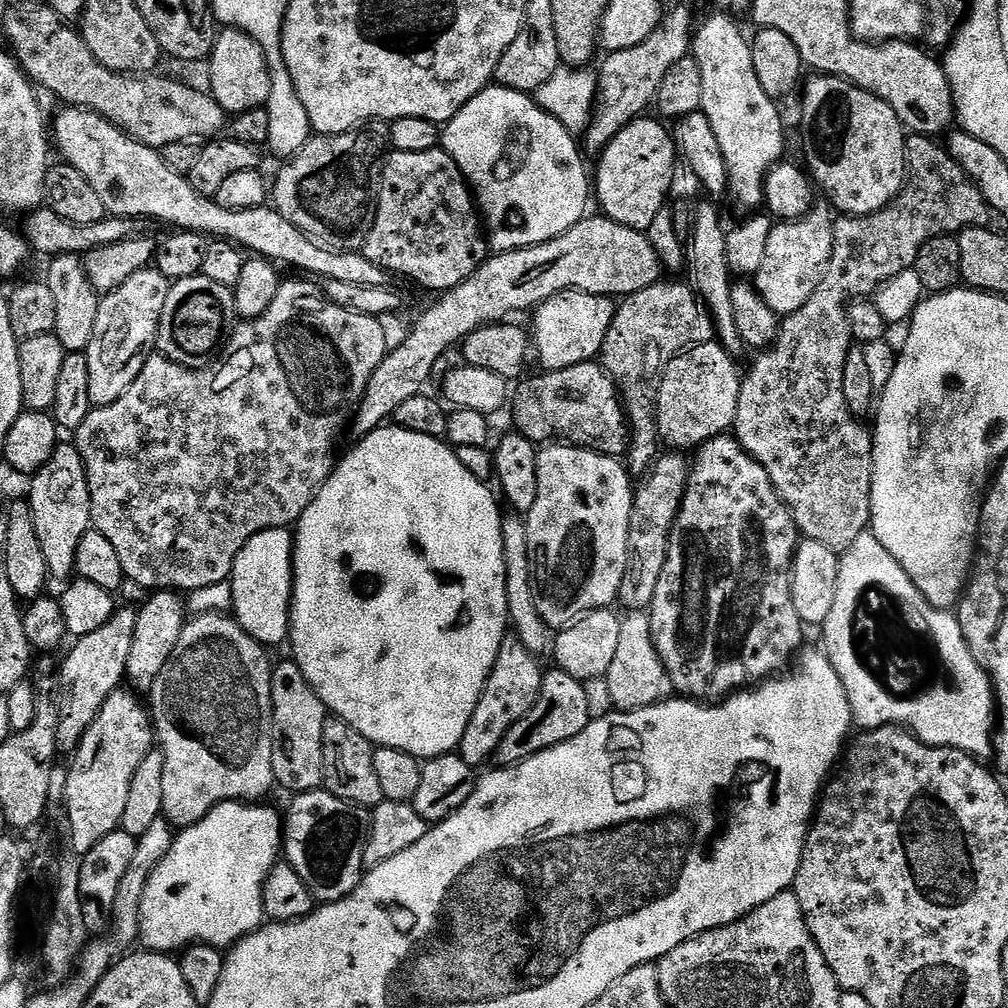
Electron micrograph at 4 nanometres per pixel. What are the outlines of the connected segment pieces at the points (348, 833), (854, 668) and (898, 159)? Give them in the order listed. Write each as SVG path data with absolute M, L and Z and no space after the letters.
M323 790L301 792L291 800L288 813L282 816L283 859L298 870L298 878L312 891L313 901L333 904L345 900L366 875L364 859L372 830L371 811L342 802L342 798Z
M871 531L862 533L858 538L840 556L840 569L836 579L836 589L834 598L830 606L830 614L822 626L824 632L823 651L826 653L829 662L834 666L842 686L846 690L846 698L850 702L852 711L852 723L857 729L867 730L870 728L887 728L895 726L897 728L906 728L912 735L916 736L923 744L928 744L932 748L953 748L958 752L964 752L973 758L982 758L980 756L991 757L994 752L994 693L992 691L992 682L987 672L970 654L970 646L960 629L959 619L951 611L935 608L922 598L918 586L910 582L906 570L898 566L898 562L878 542L878 538L872 535Z
M812 74L803 81L804 97L800 100L800 144L804 147L807 171L825 192L827 203L845 216L869 216L882 210L904 189L906 179L906 129L898 114L877 96L837 76Z

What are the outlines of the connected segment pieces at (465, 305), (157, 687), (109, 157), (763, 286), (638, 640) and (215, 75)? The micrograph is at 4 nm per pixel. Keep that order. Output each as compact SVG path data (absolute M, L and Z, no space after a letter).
M603 214L592 215L585 215L584 219L570 226L566 234L550 242L489 255L483 266L466 278L466 282L453 283L452 289L443 293L437 304L430 305L417 318L416 325L411 325L402 346L384 357L354 413L350 432L356 438L363 438L391 421L402 402L425 391L424 383L431 378L436 363L455 344L457 347L467 336L474 334L474 330L507 321L511 312L535 309L554 294L566 290L623 298L638 290L646 290L646 286L661 279L660 259L654 254L654 246L650 246L645 233L622 226Z
M201 612L193 615L187 621L182 630L182 638L178 638L178 646L174 646L174 654L170 662L166 662L166 670L158 674L156 684L153 686L150 699L150 711L152 713L152 723L154 725L154 736L158 741L159 751L164 753L164 769L162 770L162 806L163 815L168 822L177 829L183 830L194 826L214 806L225 804L231 800L241 802L260 802L265 799L271 788L274 788L276 779L274 778L274 742L272 741L272 669L273 661L268 661L265 645L259 644L231 615L222 612Z
M64 106L56 116L56 125L51 125L50 132L54 137L54 148L61 152L63 163L74 166L94 191L98 198L102 198L105 213L110 216L128 216L132 220L146 220L155 222L161 220L164 224L173 224L171 227L185 232L202 232L209 238L227 240L241 250L247 250L253 257L263 258L275 262L277 265L289 264L300 272L309 272L312 276L320 276L321 281L337 280L338 282L351 282L354 286L380 286L389 283L389 273L382 271L374 262L370 262L360 252L338 252L327 249L322 244L317 244L298 226L286 222L282 214L274 206L255 208L254 210L226 210L226 206L218 206L215 199L210 196L198 194L194 186L188 181L187 175L170 170L166 166L163 155L155 148L147 148L145 144L126 135L120 128L115 128L106 118L96 112L89 112L86 108Z
M813 203L812 208L802 218L786 220L773 227L770 239L766 242L766 254L762 254L762 266L758 266L754 277L756 289L762 294L766 306L781 317L798 311L818 290L818 282L826 274L830 262L834 234L832 225L834 212L827 203Z
M632 610L620 622L618 630L618 650L614 653L614 662L610 665L606 677L608 696L612 699L611 707L621 712L633 712L663 704L673 695L670 674L652 637L652 622L649 613L644 610Z
M225 27L217 35L206 67L210 94L226 113L239 114L262 108L270 98L270 70L264 48L242 30Z

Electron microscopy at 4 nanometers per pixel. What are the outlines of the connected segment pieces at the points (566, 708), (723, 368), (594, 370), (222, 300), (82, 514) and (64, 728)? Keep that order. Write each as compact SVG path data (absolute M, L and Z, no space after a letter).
M559 670L545 671L538 702L532 707L530 714L526 714L526 718L515 724L506 738L502 738L502 746L498 746L494 757L495 763L500 766L521 764L534 754L582 734L582 730L586 730L588 721L594 716L588 705L588 692L584 688L587 688L585 681L570 678L570 674Z
M699 344L687 348L666 366L658 390L656 425L661 441L672 450L699 449L715 436L725 435L736 423L741 369L736 369L733 353L723 344Z
M589 362L553 372L541 371L539 375L533 380L525 379L523 381L525 384L517 392L515 389L514 399L510 404L512 420L517 424L513 425L520 435L533 442L567 442L573 446L588 448L591 452L601 452L604 456L620 458L627 453L630 439L628 417L615 382L609 378L608 373L599 363Z
M204 275L191 276L175 281L166 294L162 318L156 335L159 355L183 368L201 369L216 351L225 347L238 317L234 310L232 289L210 282Z
M57 443L50 462L46 462L46 466L42 466L42 470L31 477L30 505L34 529L37 530L48 571L55 579L57 576L58 579L67 581L76 571L78 542L82 542L84 535L92 528L92 499L82 454L78 454L75 443L64 443Z
M117 607L106 626L98 626L94 634L79 637L73 643L76 645L69 650L60 668L61 676L58 676L62 685L58 722L58 749L61 753L75 753L94 718L98 718L102 706L106 706L106 698L110 698L110 694L114 694L114 690L125 683L128 674L126 662L130 662L137 613L135 607Z

